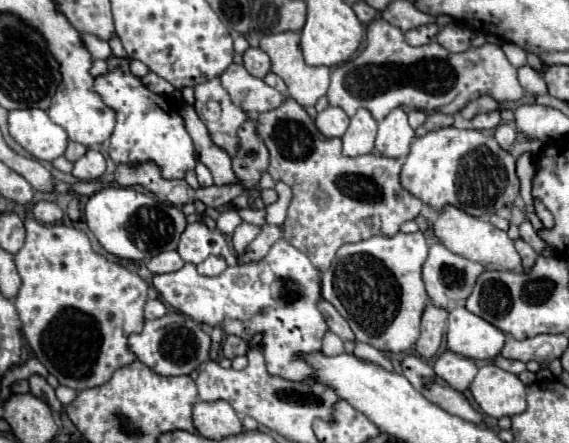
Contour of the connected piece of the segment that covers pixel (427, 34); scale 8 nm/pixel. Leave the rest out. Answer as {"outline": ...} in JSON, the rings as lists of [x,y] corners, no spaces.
{"outline":[[[424,24],[424,26],[418,26],[418,28],[412,28],[406,32],[406,42],[410,46],[422,46],[422,44],[428,44],[430,40],[434,40],[438,32],[438,26],[436,24]]]}

